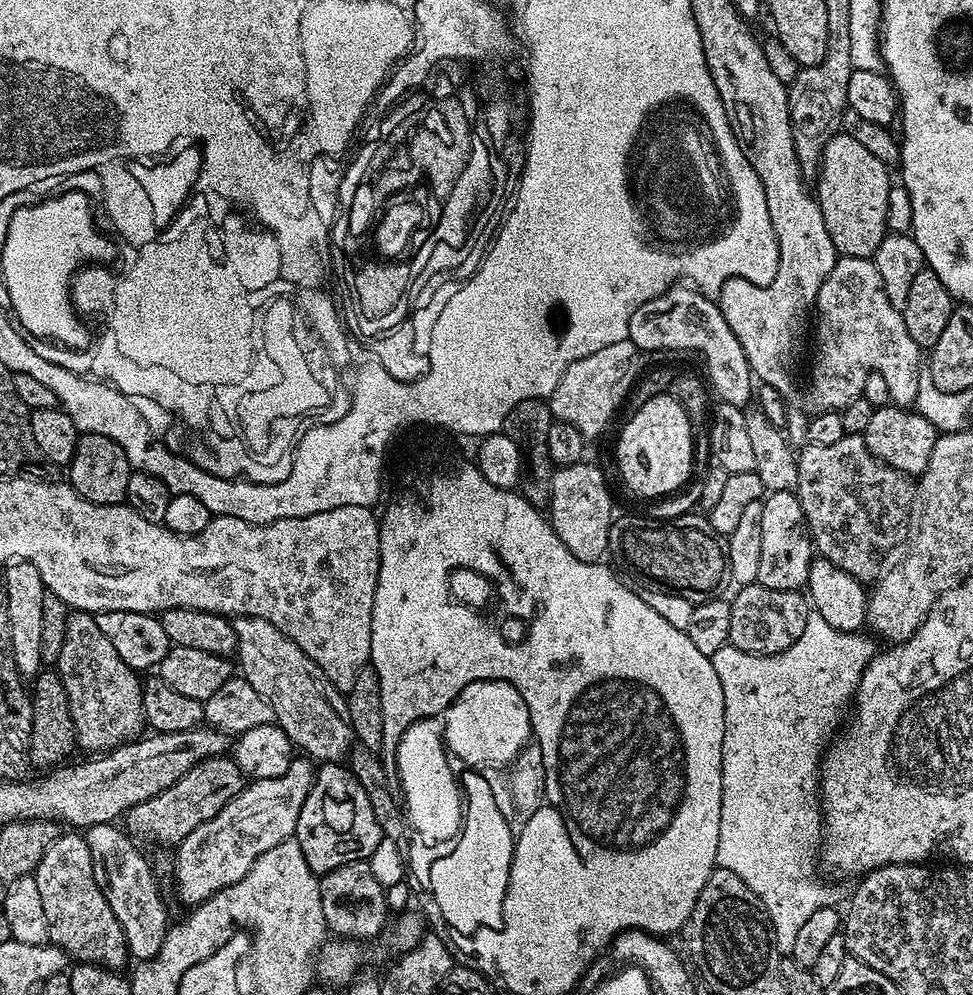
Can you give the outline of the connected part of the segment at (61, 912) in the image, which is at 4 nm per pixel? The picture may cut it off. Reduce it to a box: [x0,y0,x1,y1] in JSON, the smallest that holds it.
[35,830,130,970]

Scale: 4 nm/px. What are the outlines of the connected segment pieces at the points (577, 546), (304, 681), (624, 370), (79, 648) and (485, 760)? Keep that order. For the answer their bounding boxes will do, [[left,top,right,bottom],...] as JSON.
[[550,462,614,564],[231,616,354,762],[546,340,641,442],[54,611,145,754],[442,680,532,768]]

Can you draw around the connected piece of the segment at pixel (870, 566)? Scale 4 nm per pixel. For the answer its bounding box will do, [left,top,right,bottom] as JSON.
[794,434,918,581]

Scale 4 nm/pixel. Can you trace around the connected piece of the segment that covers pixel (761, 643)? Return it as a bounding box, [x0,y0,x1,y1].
[728,583,810,656]

